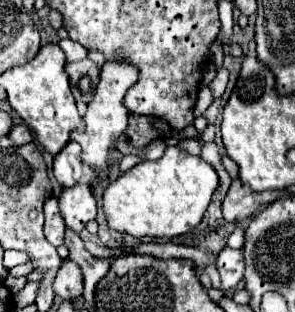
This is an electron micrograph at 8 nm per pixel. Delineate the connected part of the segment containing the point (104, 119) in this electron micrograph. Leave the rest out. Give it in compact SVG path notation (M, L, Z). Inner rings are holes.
M105 62L101 68L101 80L97 84L95 96L87 108L87 114L83 116L85 120L85 134L75 134L71 140L79 142L81 146L81 158L83 162L97 174L103 176L109 172L109 154L115 150L117 138L125 132L127 128L127 118L129 112L125 112L123 106L123 96L131 88L131 84L137 80L137 68L127 64L127 62Z

